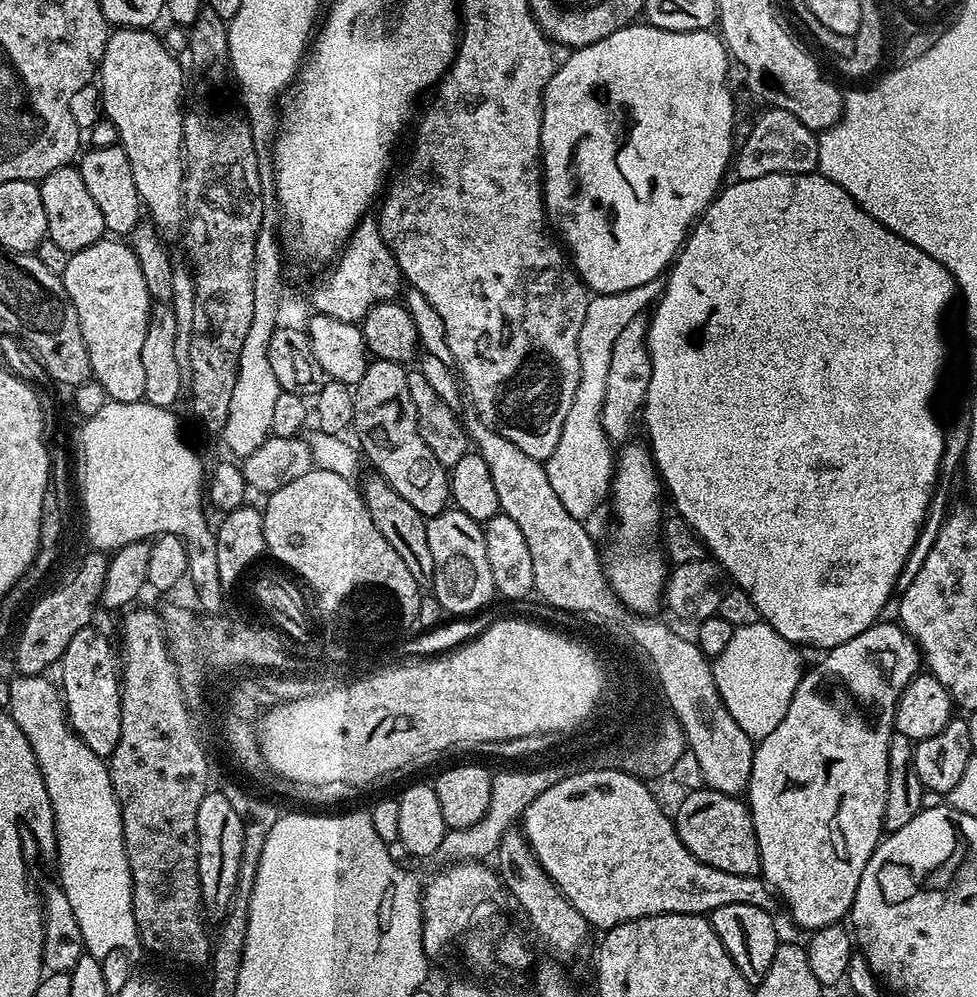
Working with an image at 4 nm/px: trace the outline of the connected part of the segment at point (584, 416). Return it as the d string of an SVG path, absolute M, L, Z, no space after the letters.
M663 277L651 279L634 290L593 295L587 304L586 315L578 334L578 387L570 409L566 412L558 444L553 454L544 462L554 494L561 499L562 506L575 520L587 521L586 518L603 499L607 499L611 491L612 473L615 471L614 448L601 424L601 412L614 343L618 340L618 334L626 328L626 323L645 311L643 308L646 303L663 295L666 284Z

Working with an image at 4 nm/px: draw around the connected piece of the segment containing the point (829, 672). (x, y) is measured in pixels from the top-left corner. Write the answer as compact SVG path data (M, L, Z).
M896 622L874 623L862 634L850 638L850 642L842 642L836 648L829 648L821 656L824 657L809 672L807 669L801 675L798 690L794 690L794 698L790 702L790 710L786 710L786 718L778 722L778 730L774 730L774 734L766 734L766 738L762 738L755 745L753 768L750 770L746 789L746 803L752 811L754 834L758 838L760 876L769 889L774 890L779 899L780 896L784 899L793 922L800 928L808 928L807 930L839 924L851 913L862 870L866 870L866 862L870 862L870 854L874 854L876 845L880 843L884 832L884 811L888 793L888 743L896 722L896 703L900 701L904 687L918 675L922 668L919 648Z

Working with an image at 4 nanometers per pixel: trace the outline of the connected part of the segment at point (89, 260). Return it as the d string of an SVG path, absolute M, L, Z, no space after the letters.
M105 238L69 255L63 274L64 289L78 314L78 326L82 326L82 338L86 342L86 354L90 354L91 379L106 390L109 400L138 402L144 399L146 373L142 370L142 342L146 342L148 319L154 310L152 295L146 290L142 278L142 266L134 258L131 247L120 238Z

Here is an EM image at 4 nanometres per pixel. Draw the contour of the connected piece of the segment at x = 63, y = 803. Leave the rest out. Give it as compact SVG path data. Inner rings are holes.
M44 674L17 675L16 681L13 679L8 686L6 710L14 718L18 730L26 734L26 742L30 742L34 758L38 758L38 766L46 782L46 794L50 794L50 806L54 810L56 827L54 859L60 867L58 883L74 909L74 918L78 918L78 930L82 930L85 953L101 961L113 950L133 950L132 948L141 947L140 931L134 922L132 875L126 858L120 803L110 782L105 757L94 754L94 750L90 750L90 746L86 746L86 742L78 738L78 734L68 722L61 689L53 681L52 685L47 678L48 676Z

